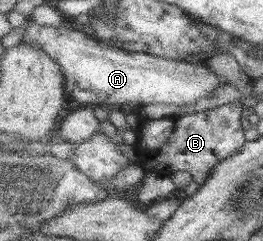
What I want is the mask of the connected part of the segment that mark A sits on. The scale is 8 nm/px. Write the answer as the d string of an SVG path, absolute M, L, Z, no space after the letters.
M31 23L26 26L22 42L30 42L49 53L62 66L68 97L89 106L133 101L139 106L150 103L188 106L213 96L220 86L228 85L206 65L118 49L68 25L56 28Z

